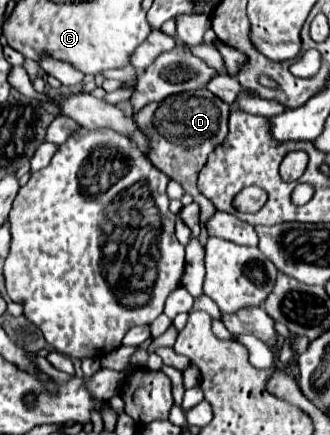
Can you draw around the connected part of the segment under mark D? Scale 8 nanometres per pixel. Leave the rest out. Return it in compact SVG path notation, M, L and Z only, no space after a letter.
M204 87L196 91L170 95L160 103L146 105L138 115L134 115L136 123L150 137L152 143L152 151L148 155L150 163L162 173L166 173L170 179L178 181L184 187L184 191L194 197L194 201L200 205L202 223L210 215L214 215L214 205L196 189L196 181L206 157L228 135L228 115L230 115L230 107L222 103L222 99L218 99L216 95L210 95L210 91Z

